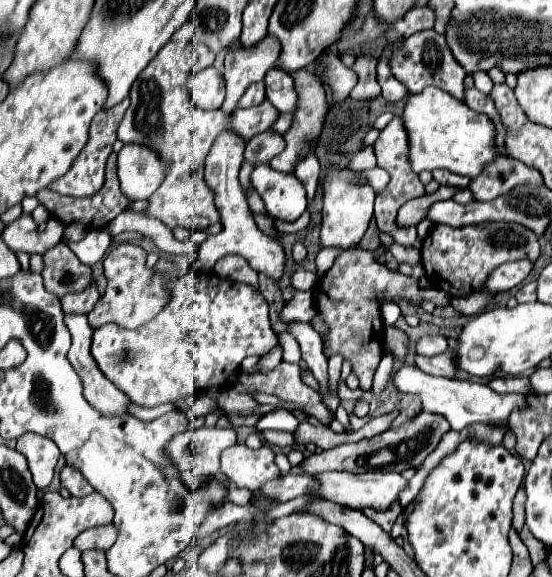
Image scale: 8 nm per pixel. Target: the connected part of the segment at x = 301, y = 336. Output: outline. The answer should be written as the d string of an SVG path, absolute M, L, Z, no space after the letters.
M291 321L287 331L301 345L303 361L311 369L313 377L321 383L323 403L331 409L331 413L335 413L335 409L339 405L339 397L329 397L329 393L327 393L327 357L323 355L323 345L321 345L319 333L315 331L315 327L311 323L301 323L301 321Z

